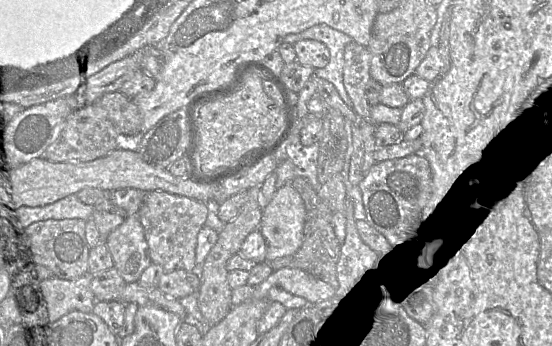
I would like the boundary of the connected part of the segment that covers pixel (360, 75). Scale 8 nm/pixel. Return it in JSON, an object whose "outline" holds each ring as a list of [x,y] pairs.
{"outline":[[[352,41],[345,47],[343,83],[352,108],[363,121],[371,121],[366,85],[370,76],[371,55],[367,47]]]}

